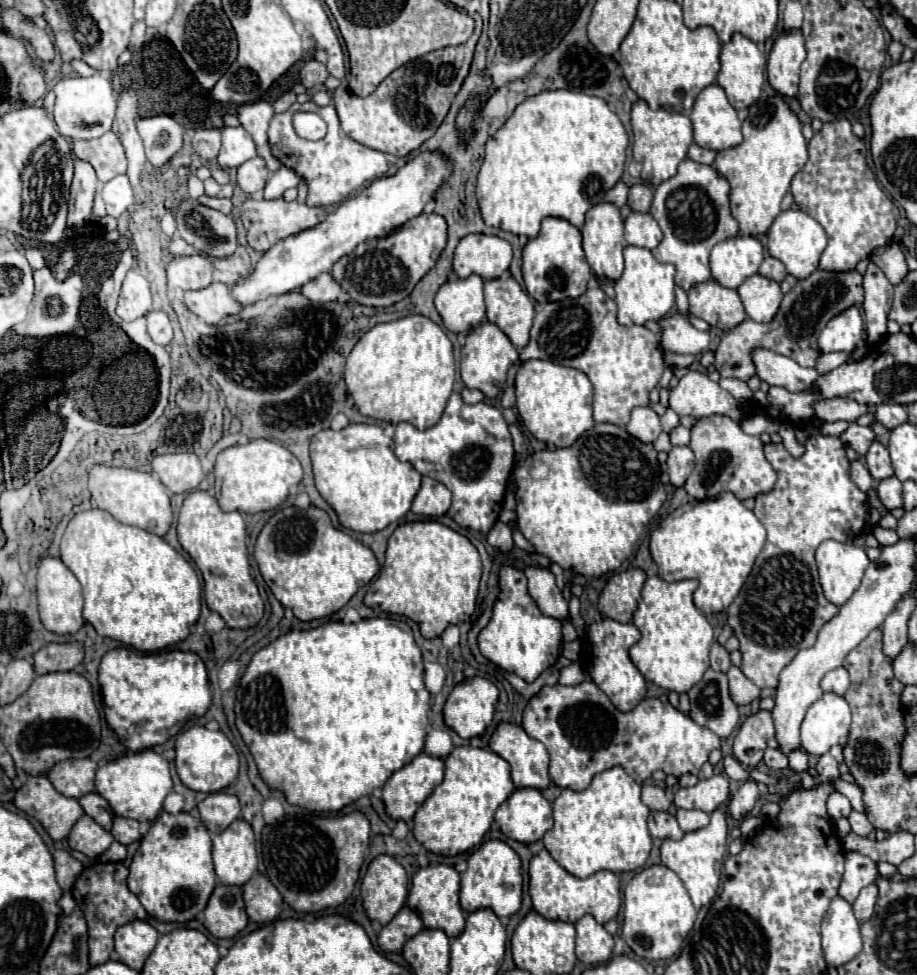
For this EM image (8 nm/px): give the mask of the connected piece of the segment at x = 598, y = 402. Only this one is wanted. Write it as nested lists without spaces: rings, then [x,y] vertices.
[[[590,284],[588,290],[578,298],[566,298],[560,302],[550,302],[538,306],[540,310],[534,316],[534,324],[530,330],[530,342],[520,348],[520,360],[550,360],[560,366],[570,366],[582,370],[592,386],[594,386],[594,420],[596,422],[610,422],[624,426],[630,420],[630,412],[636,406],[648,404],[650,390],[658,384],[666,362],[664,362],[664,350],[660,348],[660,336],[650,332],[644,326],[622,326],[616,322],[616,304],[612,298],[604,294],[604,290],[598,284]]]

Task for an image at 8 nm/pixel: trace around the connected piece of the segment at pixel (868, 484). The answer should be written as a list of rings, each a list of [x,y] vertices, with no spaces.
[[[860,460],[850,464],[850,476],[852,476],[852,480],[856,482],[856,486],[858,486],[862,492],[866,492],[868,488],[872,488],[872,486],[874,486],[874,478],[870,476],[868,468],[866,468]]]

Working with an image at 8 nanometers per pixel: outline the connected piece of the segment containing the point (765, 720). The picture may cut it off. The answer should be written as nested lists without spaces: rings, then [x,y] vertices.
[[[758,710],[748,716],[740,726],[734,740],[734,756],[744,766],[756,766],[762,762],[762,754],[766,750],[766,742],[774,738],[772,714],[768,710]]]

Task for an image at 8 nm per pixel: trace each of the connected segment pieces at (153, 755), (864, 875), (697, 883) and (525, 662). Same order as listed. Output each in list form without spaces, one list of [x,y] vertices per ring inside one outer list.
[[[142,750],[120,756],[96,772],[96,792],[104,796],[116,816],[132,818],[138,822],[152,822],[160,812],[164,798],[172,792],[170,764],[154,750]]]
[[[846,852],[846,872],[838,890],[838,896],[842,896],[846,902],[854,902],[858,898],[858,892],[872,884],[878,876],[876,864],[868,858],[862,856],[860,852]]]
[[[730,798],[726,800],[726,804],[720,804],[712,814],[710,814],[710,824],[706,828],[700,828],[700,830],[694,830],[694,832],[688,832],[684,834],[682,840],[664,840],[662,846],[660,846],[660,854],[662,854],[662,864],[668,866],[670,870],[674,870],[680,880],[684,882],[696,910],[700,910],[702,906],[710,904],[716,894],[718,894],[718,884],[720,884],[720,866],[722,866],[722,860],[724,860],[724,852],[726,852],[726,842],[728,842],[728,802]]]
[[[500,566],[498,584],[500,596],[494,602],[490,622],[478,634],[478,648],[500,668],[524,678],[526,682],[534,682],[560,656],[562,622],[540,612],[526,590],[526,576],[522,570],[514,566]]]

